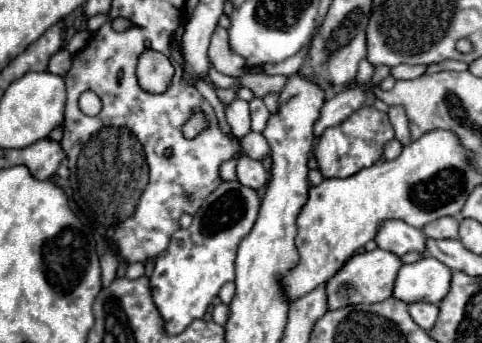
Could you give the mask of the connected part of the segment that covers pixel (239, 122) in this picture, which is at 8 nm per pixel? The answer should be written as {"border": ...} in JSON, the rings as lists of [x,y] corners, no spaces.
{"border":[[[234,99],[230,105],[224,105],[224,113],[236,137],[244,137],[246,133],[250,133],[250,109],[246,101]]]}

